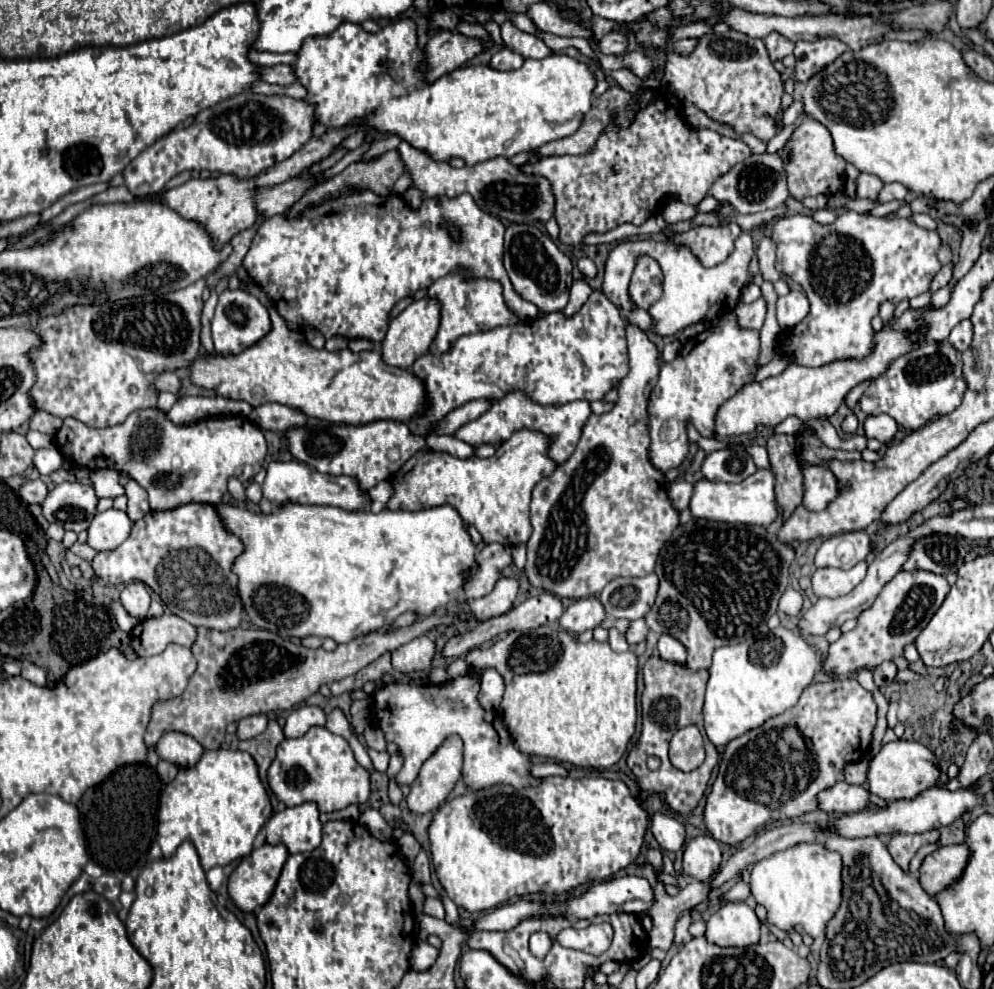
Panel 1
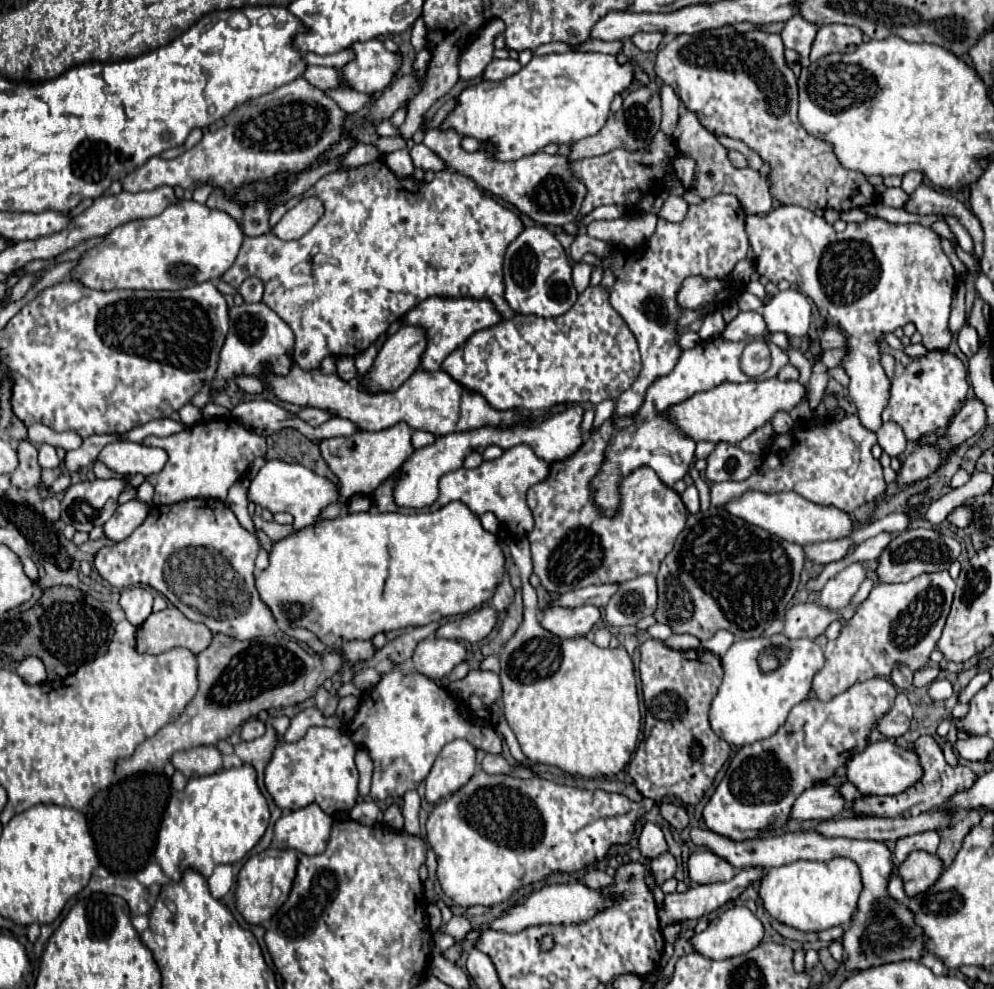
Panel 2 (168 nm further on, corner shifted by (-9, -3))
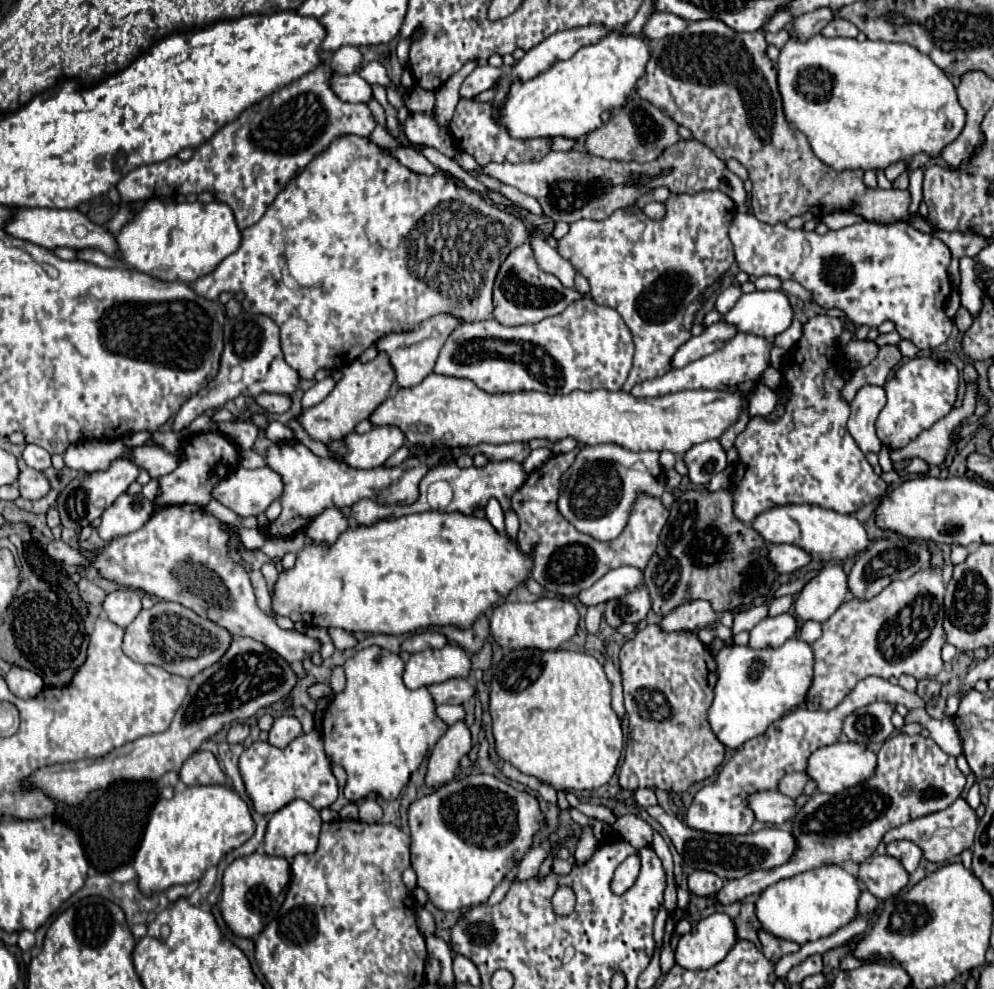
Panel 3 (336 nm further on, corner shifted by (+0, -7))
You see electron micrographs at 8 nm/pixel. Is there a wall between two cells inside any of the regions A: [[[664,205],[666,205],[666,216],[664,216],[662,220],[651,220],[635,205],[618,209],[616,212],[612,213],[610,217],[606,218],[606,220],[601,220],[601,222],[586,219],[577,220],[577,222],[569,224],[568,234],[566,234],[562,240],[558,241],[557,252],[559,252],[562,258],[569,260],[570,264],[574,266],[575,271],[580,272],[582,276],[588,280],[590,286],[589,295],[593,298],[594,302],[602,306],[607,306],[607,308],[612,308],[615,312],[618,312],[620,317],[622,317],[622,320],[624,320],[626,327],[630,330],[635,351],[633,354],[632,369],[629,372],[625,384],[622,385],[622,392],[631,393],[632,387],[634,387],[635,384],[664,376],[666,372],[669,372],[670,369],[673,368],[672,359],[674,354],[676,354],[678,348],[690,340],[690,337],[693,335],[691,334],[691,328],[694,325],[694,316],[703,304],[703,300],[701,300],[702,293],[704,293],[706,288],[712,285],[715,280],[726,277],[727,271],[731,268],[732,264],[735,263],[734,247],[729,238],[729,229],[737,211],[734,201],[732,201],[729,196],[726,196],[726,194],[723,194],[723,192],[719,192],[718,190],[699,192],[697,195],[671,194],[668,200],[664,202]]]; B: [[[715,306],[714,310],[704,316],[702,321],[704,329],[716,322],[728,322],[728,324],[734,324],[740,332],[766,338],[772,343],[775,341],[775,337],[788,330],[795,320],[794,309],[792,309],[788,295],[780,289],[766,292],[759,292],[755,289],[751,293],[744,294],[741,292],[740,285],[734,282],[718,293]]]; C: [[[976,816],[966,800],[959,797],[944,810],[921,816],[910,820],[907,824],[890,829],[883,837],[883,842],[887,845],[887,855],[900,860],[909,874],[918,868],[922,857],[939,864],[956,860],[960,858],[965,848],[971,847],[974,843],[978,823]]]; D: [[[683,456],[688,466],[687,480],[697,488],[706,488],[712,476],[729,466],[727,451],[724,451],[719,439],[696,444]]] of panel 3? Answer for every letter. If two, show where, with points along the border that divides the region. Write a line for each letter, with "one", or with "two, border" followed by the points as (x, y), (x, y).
A: one
B: two, border (743, 293), (724, 314), (715, 310)
C: two, border (886, 844), (898, 839), (907, 839), (913, 841), (918, 846), (923, 856)
D: one

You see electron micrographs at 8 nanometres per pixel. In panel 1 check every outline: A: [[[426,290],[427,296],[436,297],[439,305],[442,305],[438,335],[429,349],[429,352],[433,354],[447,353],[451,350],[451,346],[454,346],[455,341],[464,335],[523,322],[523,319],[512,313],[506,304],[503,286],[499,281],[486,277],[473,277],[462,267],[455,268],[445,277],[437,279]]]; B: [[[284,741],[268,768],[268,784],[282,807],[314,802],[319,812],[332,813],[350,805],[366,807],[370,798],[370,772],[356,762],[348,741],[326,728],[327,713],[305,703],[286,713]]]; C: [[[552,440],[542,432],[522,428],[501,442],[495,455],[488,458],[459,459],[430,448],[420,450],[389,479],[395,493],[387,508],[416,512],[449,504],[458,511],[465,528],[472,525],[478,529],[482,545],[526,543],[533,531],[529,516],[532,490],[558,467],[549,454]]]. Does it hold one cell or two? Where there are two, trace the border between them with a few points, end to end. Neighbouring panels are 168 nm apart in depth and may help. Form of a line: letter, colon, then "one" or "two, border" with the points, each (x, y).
A: one
B: two, border (324, 726), (314, 725), (301, 736), (285, 738)
C: one

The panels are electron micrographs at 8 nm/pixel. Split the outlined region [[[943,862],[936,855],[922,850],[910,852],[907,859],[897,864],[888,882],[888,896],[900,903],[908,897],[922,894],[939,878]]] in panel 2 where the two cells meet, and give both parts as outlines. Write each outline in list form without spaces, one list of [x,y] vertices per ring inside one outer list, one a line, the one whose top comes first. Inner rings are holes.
[[[917,850],[910,852],[906,860],[897,864],[893,874],[903,880],[905,894],[913,897],[931,888],[943,869],[943,862],[936,855]]]
[[[893,874],[887,886],[888,896],[890,896],[891,899],[900,903],[907,903],[906,899],[908,899],[908,896],[903,890],[903,880],[901,880],[901,878]]]

